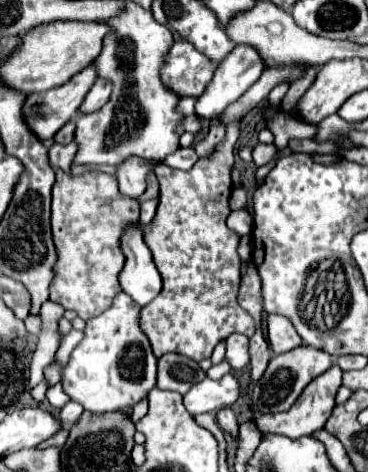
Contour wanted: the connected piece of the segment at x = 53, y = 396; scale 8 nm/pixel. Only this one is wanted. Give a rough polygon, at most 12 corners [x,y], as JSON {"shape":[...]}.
{"shape":[[61,385],[47,389],[47,399],[53,407],[63,407],[69,397]]}

